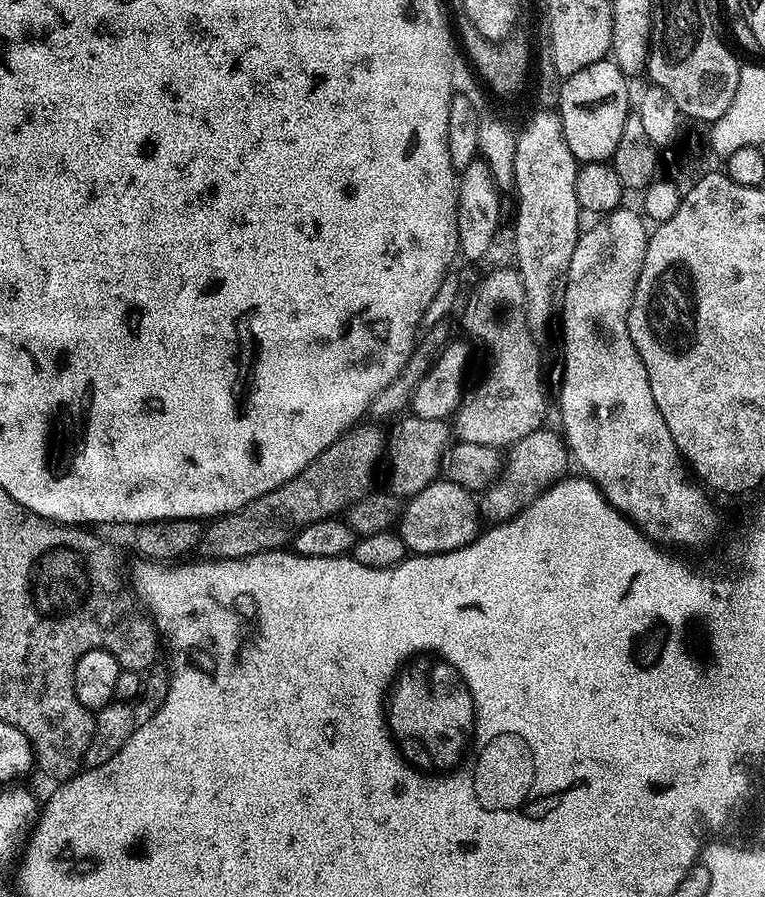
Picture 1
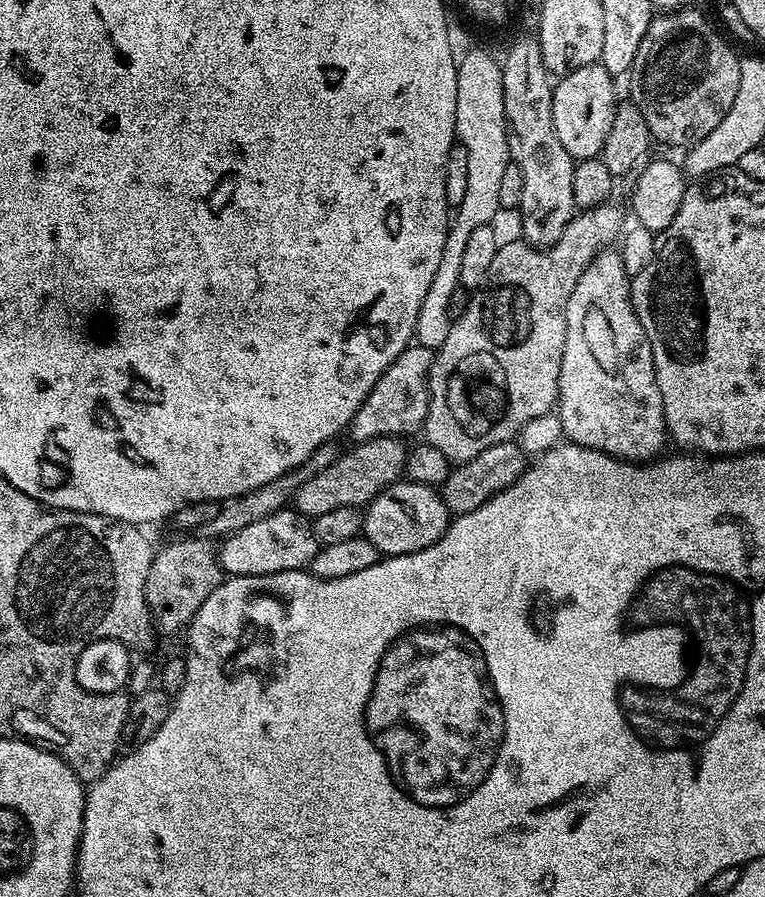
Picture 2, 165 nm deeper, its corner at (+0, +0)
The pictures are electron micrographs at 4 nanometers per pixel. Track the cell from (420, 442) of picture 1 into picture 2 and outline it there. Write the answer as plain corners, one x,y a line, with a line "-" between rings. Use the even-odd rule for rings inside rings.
379,436
345,451
339,460
334,461
326,470
314,474
310,482
302,482
294,497
297,512
309,518
338,510
345,504
351,508
367,505
384,488
397,483
404,476
404,464
408,460
408,448
399,436

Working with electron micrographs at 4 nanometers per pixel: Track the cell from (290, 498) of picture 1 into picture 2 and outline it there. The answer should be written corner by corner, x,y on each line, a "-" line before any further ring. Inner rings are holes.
208,538
195,539
176,540
155,553
146,577
145,596
157,629
165,628
168,632
175,628
187,629
202,602
206,602
226,578
220,566
217,545

